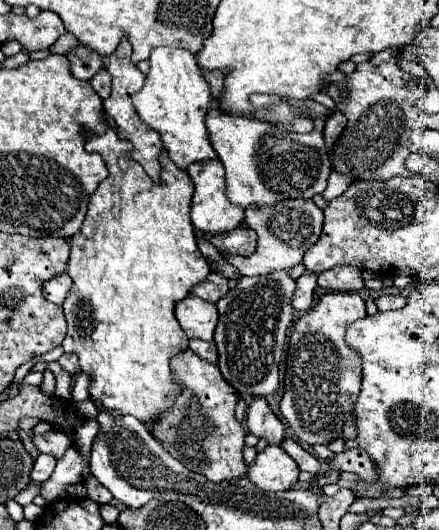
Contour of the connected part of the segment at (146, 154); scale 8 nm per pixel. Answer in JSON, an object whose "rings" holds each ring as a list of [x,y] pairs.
{"rings":[[[122,39],[120,45],[116,47],[116,51],[108,57],[106,69],[108,69],[110,77],[112,77],[112,93],[110,93],[110,97],[102,103],[102,107],[104,107],[104,111],[116,121],[116,125],[118,125],[118,137],[132,141],[132,145],[134,145],[134,151],[130,153],[132,159],[136,159],[136,161],[144,167],[144,171],[156,181],[158,175],[160,175],[158,155],[160,155],[160,151],[162,151],[162,139],[160,139],[158,131],[154,131],[152,127],[148,127],[148,125],[138,117],[138,113],[136,113],[136,109],[134,109],[134,105],[132,105],[132,95],[142,89],[146,75],[130,61],[130,55],[132,55],[132,45],[130,45],[128,39]]]}

